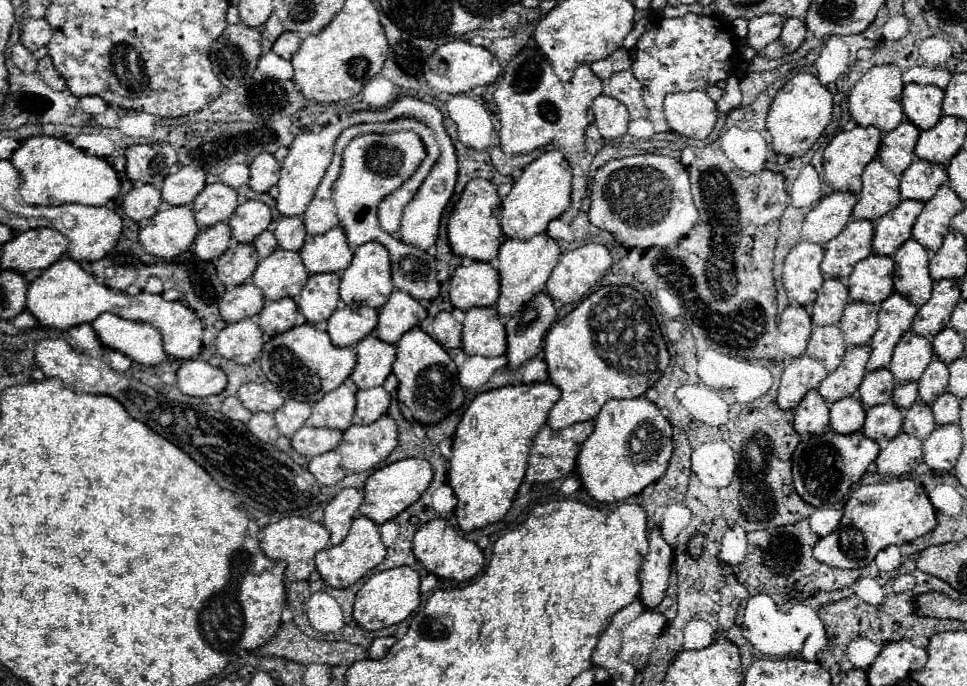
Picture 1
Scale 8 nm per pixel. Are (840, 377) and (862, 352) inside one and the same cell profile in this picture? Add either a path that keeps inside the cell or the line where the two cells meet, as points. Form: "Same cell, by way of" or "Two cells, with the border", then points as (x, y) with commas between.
Same cell, by way of (843, 373), (849, 373)

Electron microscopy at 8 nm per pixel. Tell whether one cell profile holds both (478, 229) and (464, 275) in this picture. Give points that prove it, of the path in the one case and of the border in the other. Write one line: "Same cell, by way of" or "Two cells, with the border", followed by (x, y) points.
Two cells, with the border (464, 259), (468, 258), (495, 262)

